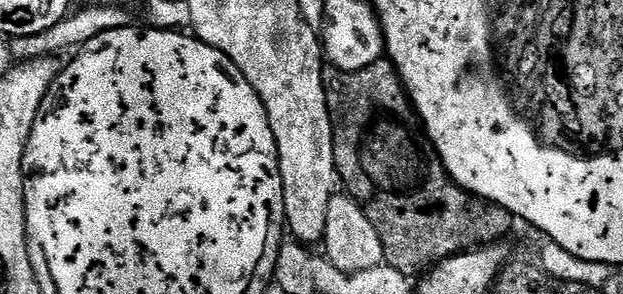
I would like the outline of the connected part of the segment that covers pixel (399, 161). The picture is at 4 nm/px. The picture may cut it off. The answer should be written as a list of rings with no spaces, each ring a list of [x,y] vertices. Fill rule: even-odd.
[[[382,58],[354,72],[325,66],[321,77],[333,123],[337,175],[343,188],[345,184],[344,191],[363,205],[371,226],[375,226],[385,244],[388,267],[413,278],[416,272],[428,273],[460,252],[476,252],[478,248],[500,245],[505,242],[501,240],[512,234],[515,217],[506,208],[473,195],[449,177],[449,171],[433,147],[392,60]]]

